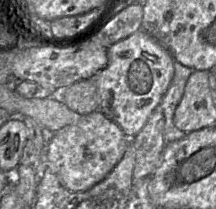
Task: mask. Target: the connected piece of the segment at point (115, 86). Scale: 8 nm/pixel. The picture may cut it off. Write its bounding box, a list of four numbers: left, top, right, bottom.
[94,29,174,138]

